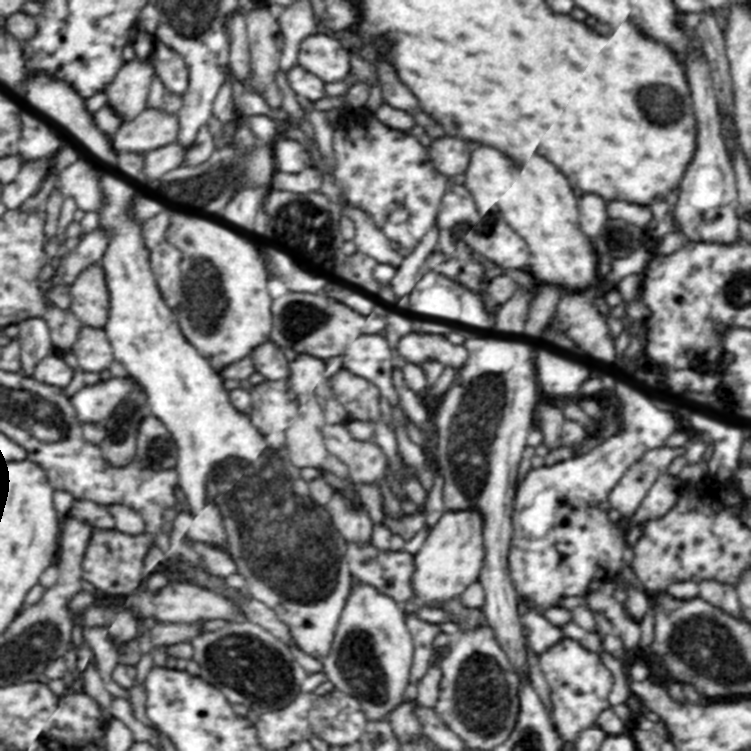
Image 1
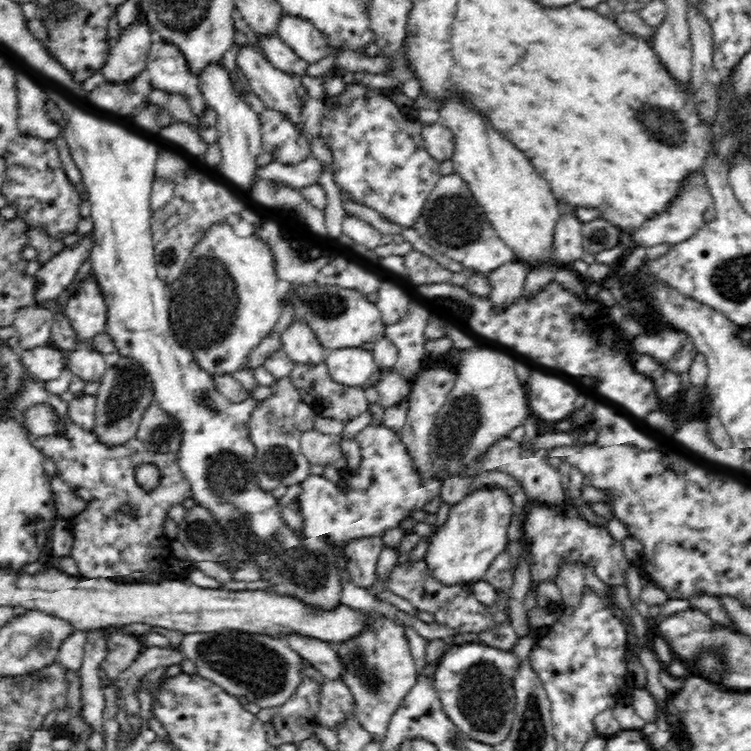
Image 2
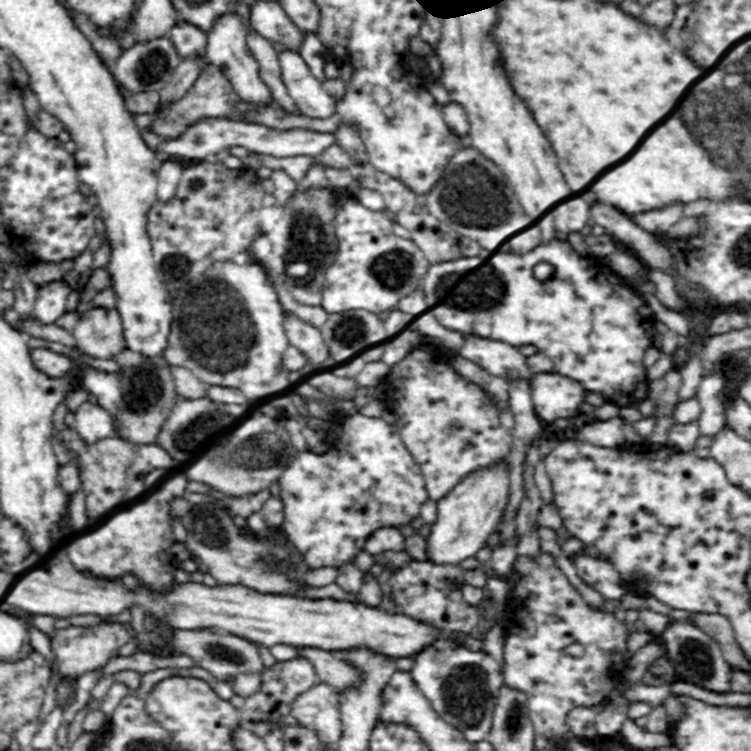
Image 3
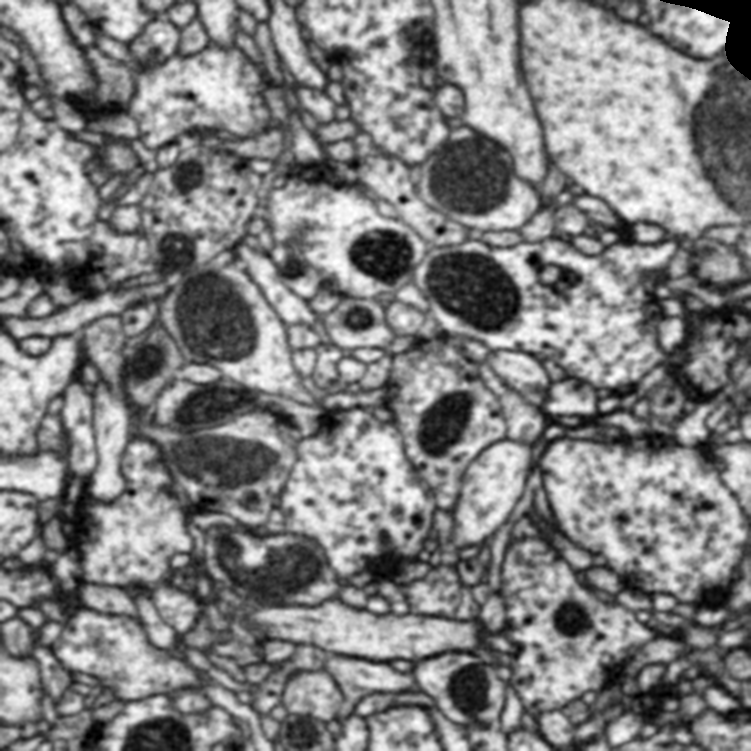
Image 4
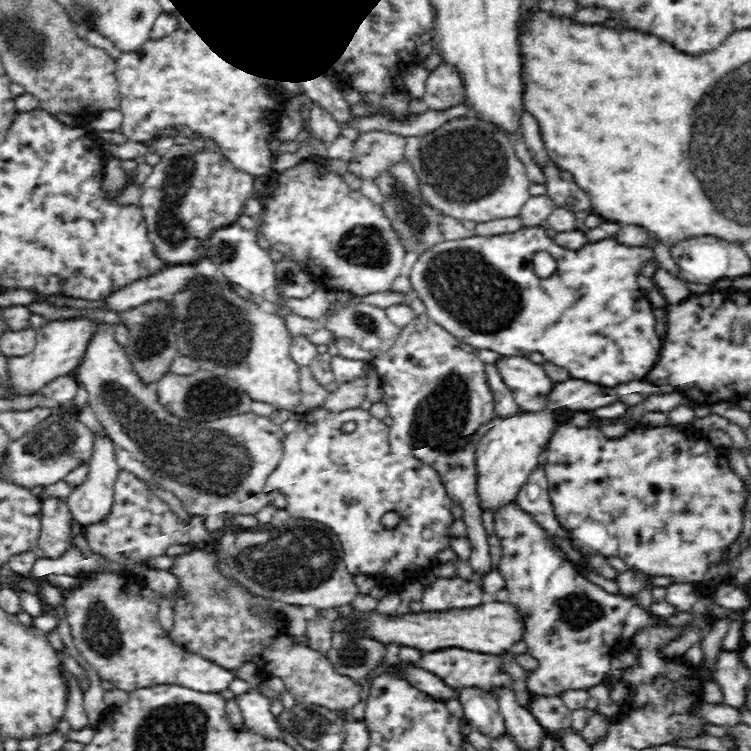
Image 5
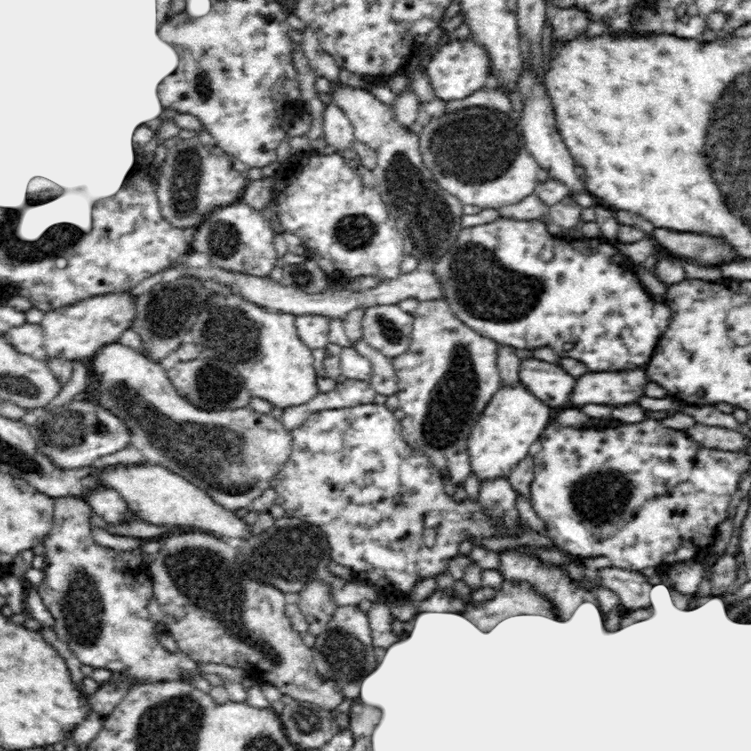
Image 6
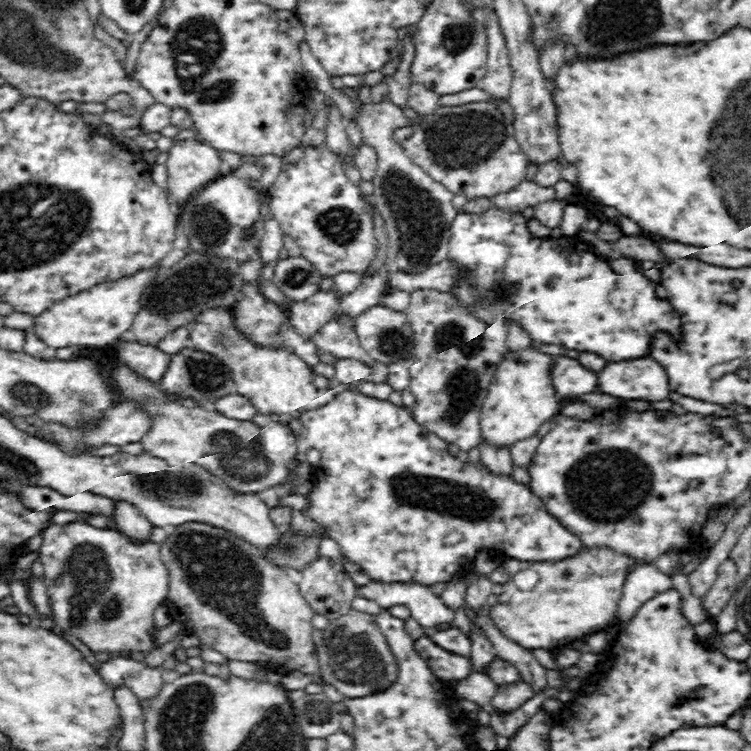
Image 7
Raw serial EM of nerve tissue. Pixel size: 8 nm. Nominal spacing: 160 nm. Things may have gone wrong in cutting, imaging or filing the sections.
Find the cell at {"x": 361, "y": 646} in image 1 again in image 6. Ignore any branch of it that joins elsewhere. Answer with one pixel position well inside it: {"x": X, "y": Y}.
{"x": 339, "y": 747}

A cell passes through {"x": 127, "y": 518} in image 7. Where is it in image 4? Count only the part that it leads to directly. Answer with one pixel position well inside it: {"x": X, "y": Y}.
{"x": 112, "y": 423}

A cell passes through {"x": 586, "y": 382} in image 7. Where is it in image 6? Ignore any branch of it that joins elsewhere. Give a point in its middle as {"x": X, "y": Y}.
{"x": 551, "y": 383}

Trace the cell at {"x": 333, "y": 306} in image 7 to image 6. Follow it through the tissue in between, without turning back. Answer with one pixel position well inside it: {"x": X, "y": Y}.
{"x": 313, "y": 330}

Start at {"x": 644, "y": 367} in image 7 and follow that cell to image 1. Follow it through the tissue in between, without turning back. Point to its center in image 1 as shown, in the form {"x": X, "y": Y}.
{"x": 561, "y": 371}

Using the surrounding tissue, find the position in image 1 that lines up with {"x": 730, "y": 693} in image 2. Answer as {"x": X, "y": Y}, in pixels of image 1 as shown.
{"x": 726, "y": 688}

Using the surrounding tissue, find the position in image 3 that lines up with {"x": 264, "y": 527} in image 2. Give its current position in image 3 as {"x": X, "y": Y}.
{"x": 263, "y": 520}

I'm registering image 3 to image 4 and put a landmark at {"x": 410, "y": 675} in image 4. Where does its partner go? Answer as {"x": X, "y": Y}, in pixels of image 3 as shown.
{"x": 406, "y": 670}

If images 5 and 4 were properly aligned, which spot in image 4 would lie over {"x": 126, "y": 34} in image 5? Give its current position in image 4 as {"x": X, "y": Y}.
{"x": 134, "y": 32}

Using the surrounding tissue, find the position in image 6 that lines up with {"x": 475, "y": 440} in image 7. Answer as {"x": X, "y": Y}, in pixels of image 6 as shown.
{"x": 466, "y": 443}

